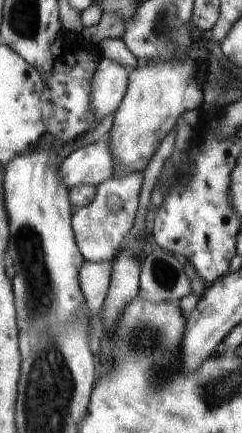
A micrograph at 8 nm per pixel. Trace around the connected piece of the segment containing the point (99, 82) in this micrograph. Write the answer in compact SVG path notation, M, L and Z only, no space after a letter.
M106 57L98 64L97 74L92 82L92 107L96 112L96 122L100 122L119 106L128 87L129 73L129 67Z

